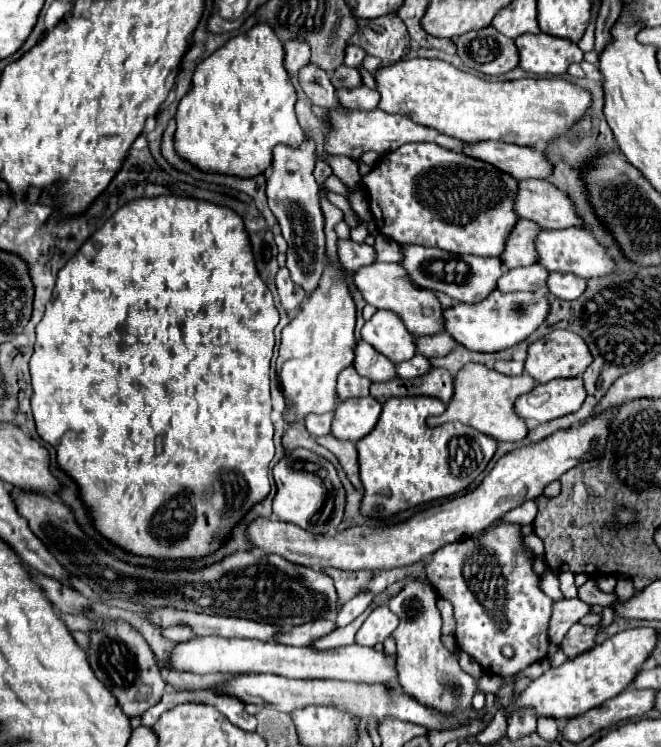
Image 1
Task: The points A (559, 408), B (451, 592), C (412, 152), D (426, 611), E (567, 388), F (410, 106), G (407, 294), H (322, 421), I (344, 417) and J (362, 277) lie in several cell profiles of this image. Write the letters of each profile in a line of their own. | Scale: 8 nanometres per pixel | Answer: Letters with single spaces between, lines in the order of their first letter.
A E
B
C
D
F
G J
H
I

